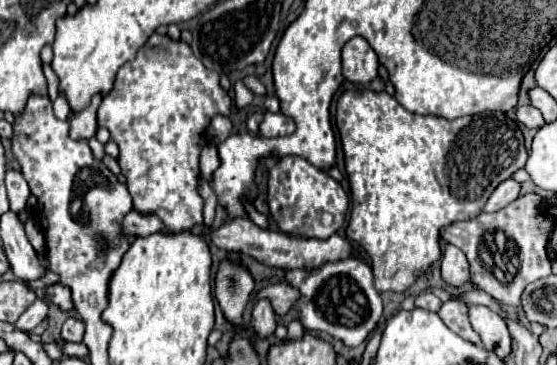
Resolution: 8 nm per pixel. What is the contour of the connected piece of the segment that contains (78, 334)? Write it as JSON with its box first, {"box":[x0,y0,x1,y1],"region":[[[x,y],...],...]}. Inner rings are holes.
{"box":[62,317,84,343],"region":[[[68,317],[62,325],[62,339],[72,341],[72,343],[80,343],[82,337],[84,337],[84,323],[80,319]]]}

